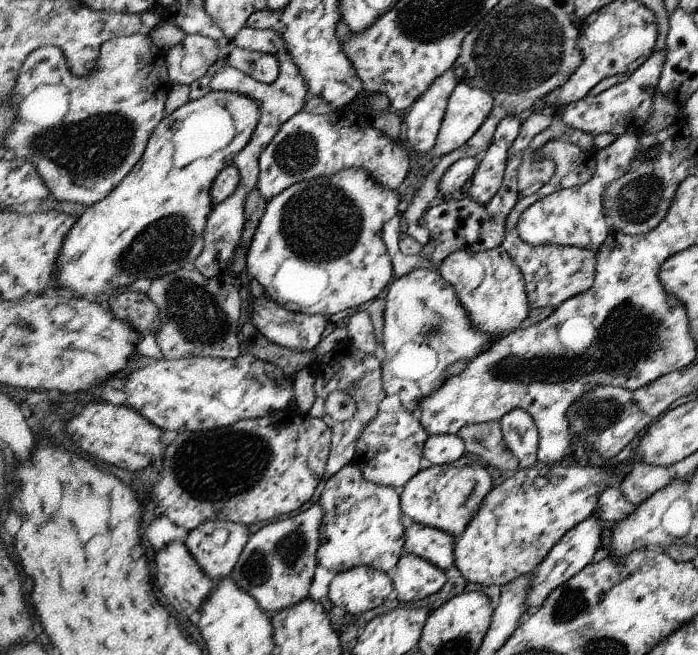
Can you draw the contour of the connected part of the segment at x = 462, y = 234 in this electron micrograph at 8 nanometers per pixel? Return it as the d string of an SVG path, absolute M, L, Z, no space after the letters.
M536 111L528 119L522 120L518 136L512 142L508 151L507 170L503 178L503 184L500 185L499 192L492 197L490 202L482 204L467 196L461 200L448 199L437 206L430 206L424 212L423 222L428 227L430 239L435 243L435 250L432 254L427 256L403 255L399 248L400 215L396 215L394 218L390 218L388 222L385 222L384 226L382 226L382 241L384 241L384 245L388 250L388 255L392 258L394 275L399 279L419 268L438 270L439 264L448 255L456 251L481 253L482 251L500 247L505 237L507 218L520 198L517 174L519 173L521 158L523 158L522 154L525 154L525 150L530 146L532 138L536 134L540 134L542 130L550 128L550 124L552 124L552 117L547 111Z

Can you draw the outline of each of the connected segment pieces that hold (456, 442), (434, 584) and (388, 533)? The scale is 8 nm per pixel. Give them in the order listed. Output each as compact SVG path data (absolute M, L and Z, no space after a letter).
M458 434L431 435L424 445L424 466L450 464L465 452L466 443Z
M412 553L405 554L392 573L392 582L395 582L397 598L402 605L432 596L447 581L444 570Z
M352 464L346 465L338 473L326 479L319 499L319 502L324 502L324 506L328 506L328 522L324 522L324 550L320 550L320 566L324 566L326 570L343 573L361 566L374 568L374 560L386 558L386 562L382 563L386 568L391 564L392 554L394 554L392 560L396 566L396 560L400 558L402 546L404 546L404 526L400 518L402 514L400 510L403 510L401 498L398 498L394 489L368 482L364 478L363 471Z

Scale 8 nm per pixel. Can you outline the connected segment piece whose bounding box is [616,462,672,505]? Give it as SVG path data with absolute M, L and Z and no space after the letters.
M634 462L627 475L624 475L616 486L622 491L628 502L637 505L670 481L672 479L666 474L666 467Z

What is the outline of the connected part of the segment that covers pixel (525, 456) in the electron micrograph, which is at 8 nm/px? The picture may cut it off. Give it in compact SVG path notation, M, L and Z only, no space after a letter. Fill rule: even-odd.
M523 408L509 410L499 420L504 442L525 469L538 463L539 432L534 419Z

